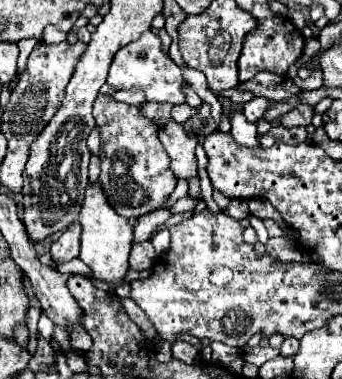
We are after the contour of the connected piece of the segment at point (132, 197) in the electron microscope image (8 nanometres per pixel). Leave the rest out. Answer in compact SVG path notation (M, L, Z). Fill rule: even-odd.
M99 95L95 99L93 117L95 117L95 125L101 133L101 145L103 145L101 155L99 155L99 159L101 159L99 185L107 193L109 205L123 217L139 217L139 215L145 215L149 211L163 207L165 199L175 189L177 179L173 177L173 173L169 169L169 155L165 153L165 147L161 145L161 141L157 137L159 127L153 121L149 121L145 115L141 115L139 107L133 107L127 103L117 103L107 95Z

